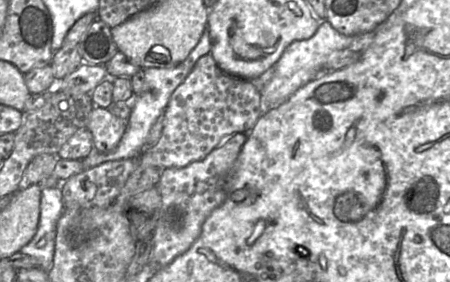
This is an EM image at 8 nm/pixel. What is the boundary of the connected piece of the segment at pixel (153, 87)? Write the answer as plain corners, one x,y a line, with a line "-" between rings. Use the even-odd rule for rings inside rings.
208,25
204,29
201,39
188,57
175,68
154,68
144,69
145,91
134,95
131,100
131,114
127,121
126,130
116,149
110,153
101,153
95,148
81,160
84,170
95,167
101,163
113,160
121,160
138,157
147,146
150,130
158,116
165,112
169,100
175,89
186,79
201,56
211,51
210,31

